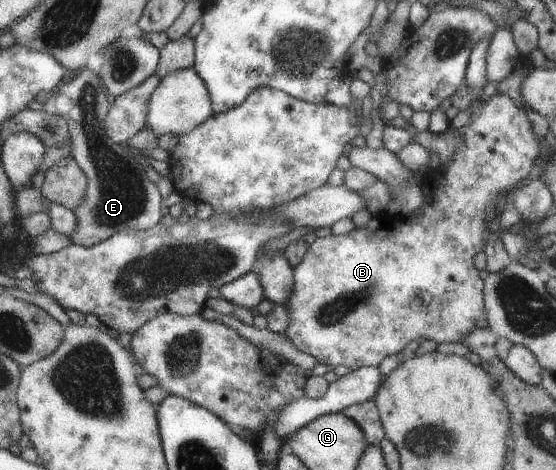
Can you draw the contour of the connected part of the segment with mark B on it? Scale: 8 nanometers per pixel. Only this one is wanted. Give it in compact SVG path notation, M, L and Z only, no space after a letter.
M495 92L487 98L480 98L481 94L474 95L468 107L470 108L470 118L467 125L456 129L458 134L458 146L455 153L441 163L432 171L422 173L419 179L420 190L423 201L413 213L408 216L387 216L384 212L377 212L371 216L364 227L355 226L346 234L330 234L324 237L315 238L308 244L306 252L301 261L293 268L293 287L290 299L285 303L288 323L284 333L285 337L291 341L291 345L297 349L311 355L318 363L325 365L344 365L349 369L356 370L361 366L378 367L379 362L387 355L397 354L407 343L429 339L435 343L461 342L471 330L487 328L487 320L482 300L483 280L479 278L479 271L473 266L473 257L478 251L483 251L484 233L491 230L493 225L485 218L484 209L487 206L499 208L503 201L502 192L513 189L515 185L525 182L525 176L540 153L540 141L532 132L532 123L528 121L526 113L516 106L512 99L501 92Z

